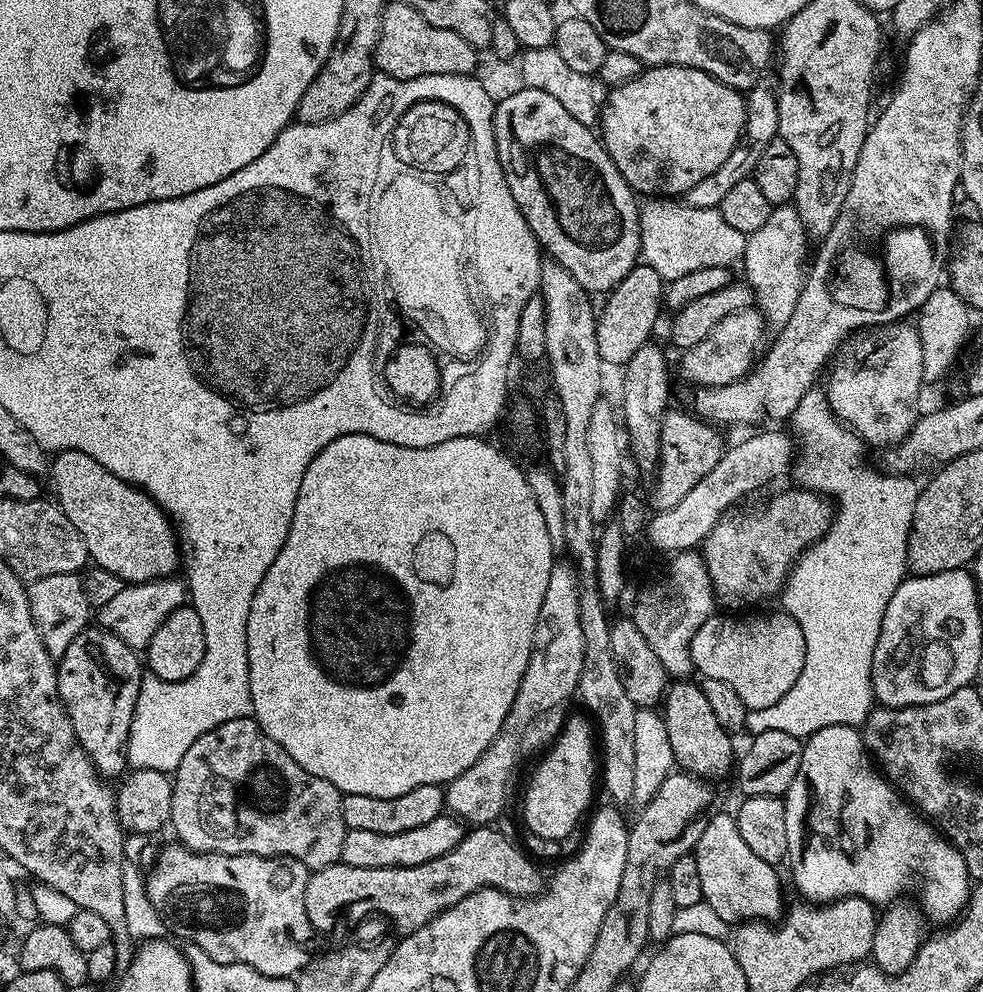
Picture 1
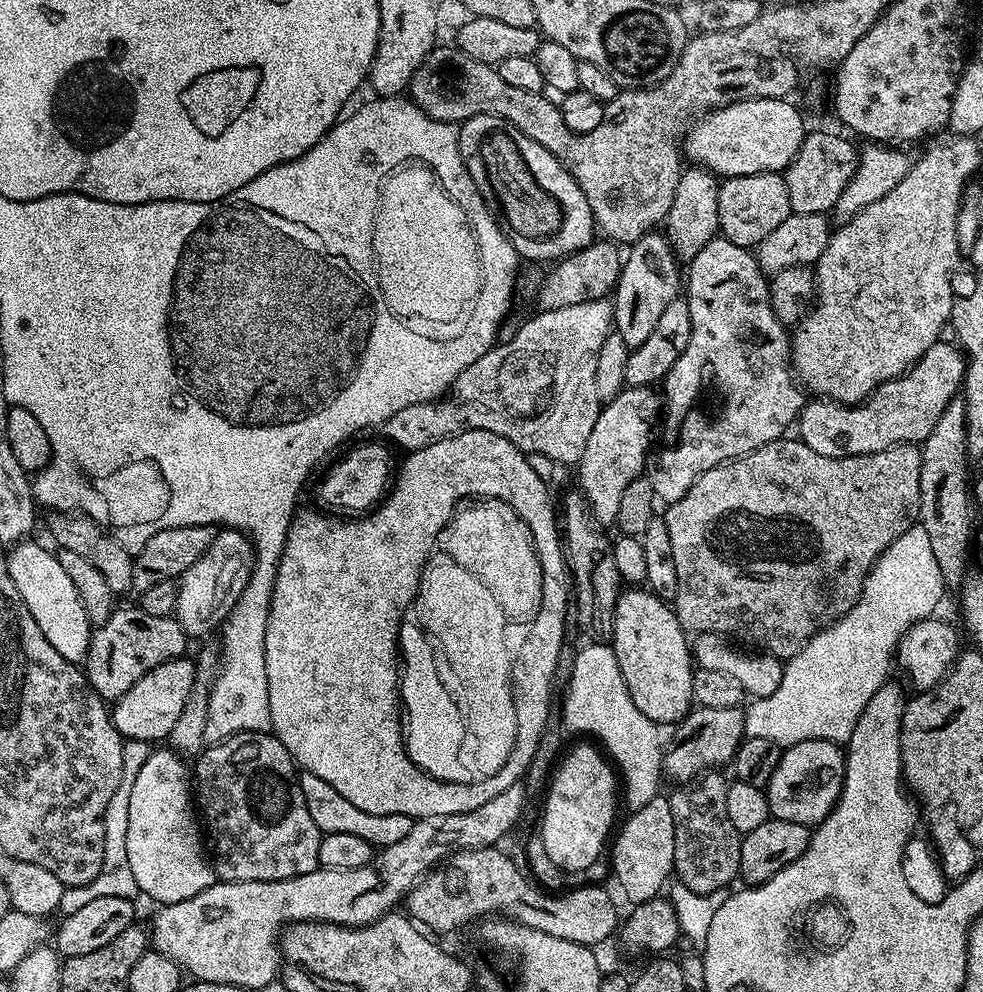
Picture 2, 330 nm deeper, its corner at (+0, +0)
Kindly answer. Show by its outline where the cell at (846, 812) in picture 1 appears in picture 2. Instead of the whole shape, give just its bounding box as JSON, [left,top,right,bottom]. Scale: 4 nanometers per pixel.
[766,740,845,826]

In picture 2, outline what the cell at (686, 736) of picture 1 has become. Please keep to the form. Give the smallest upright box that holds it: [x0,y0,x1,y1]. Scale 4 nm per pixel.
[610,586,694,726]

